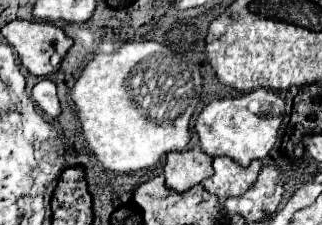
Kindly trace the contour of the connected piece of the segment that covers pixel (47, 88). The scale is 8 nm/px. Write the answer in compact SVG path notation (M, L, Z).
M42 80L34 86L32 90L32 98L36 100L36 104L52 118L56 118L62 108L60 108L60 102L58 102L58 94L56 94L56 84L52 80Z

